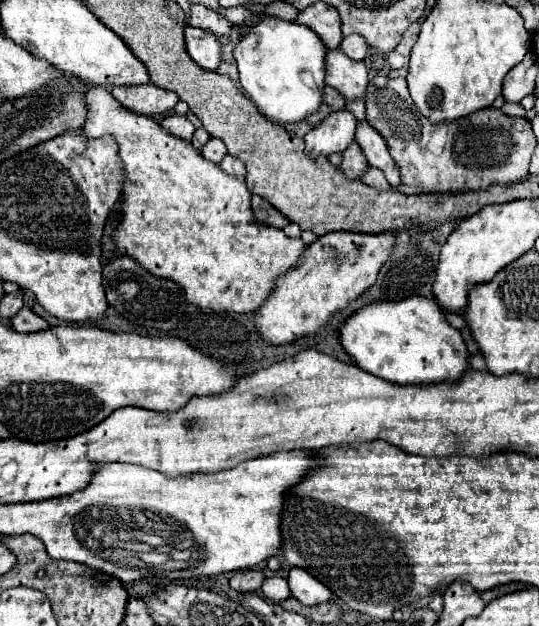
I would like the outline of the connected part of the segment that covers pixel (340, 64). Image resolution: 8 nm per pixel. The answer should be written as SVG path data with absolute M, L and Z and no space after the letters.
M330 50L326 56L326 84L348 100L364 100L368 88L366 64L348 58L342 50Z

